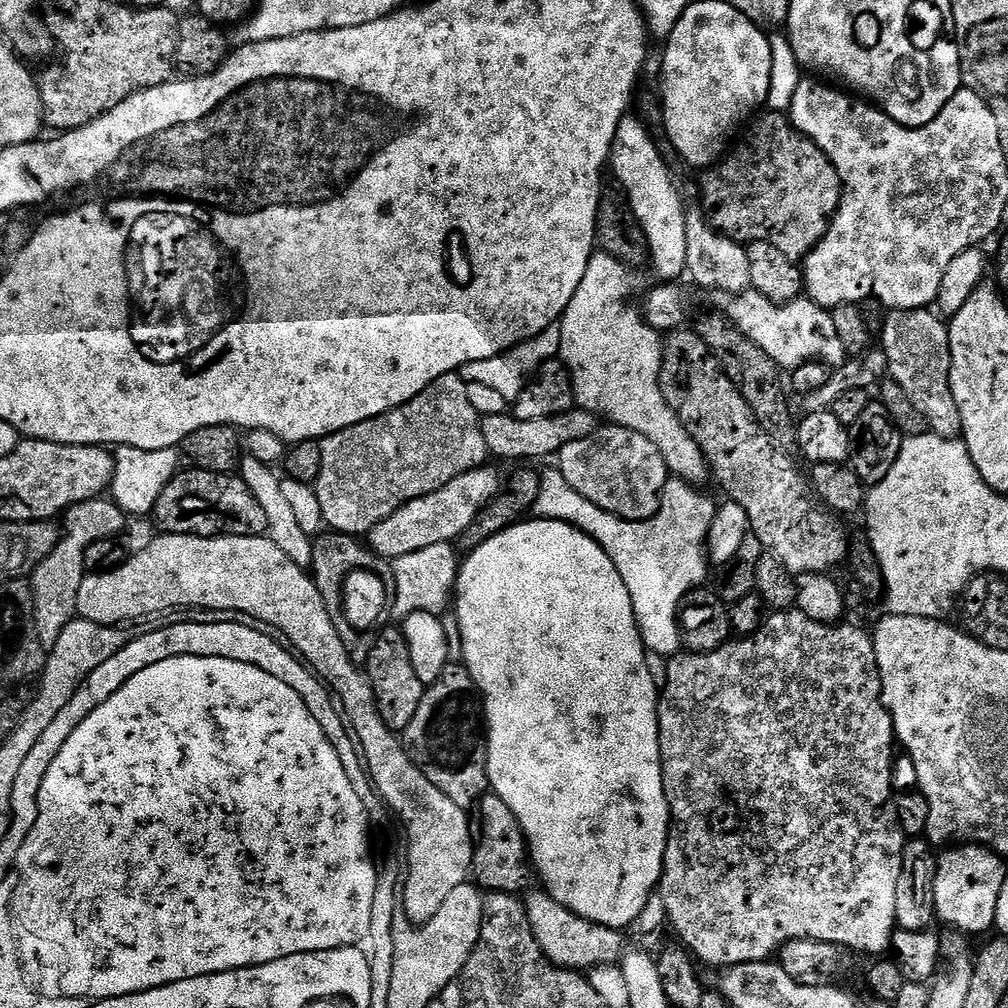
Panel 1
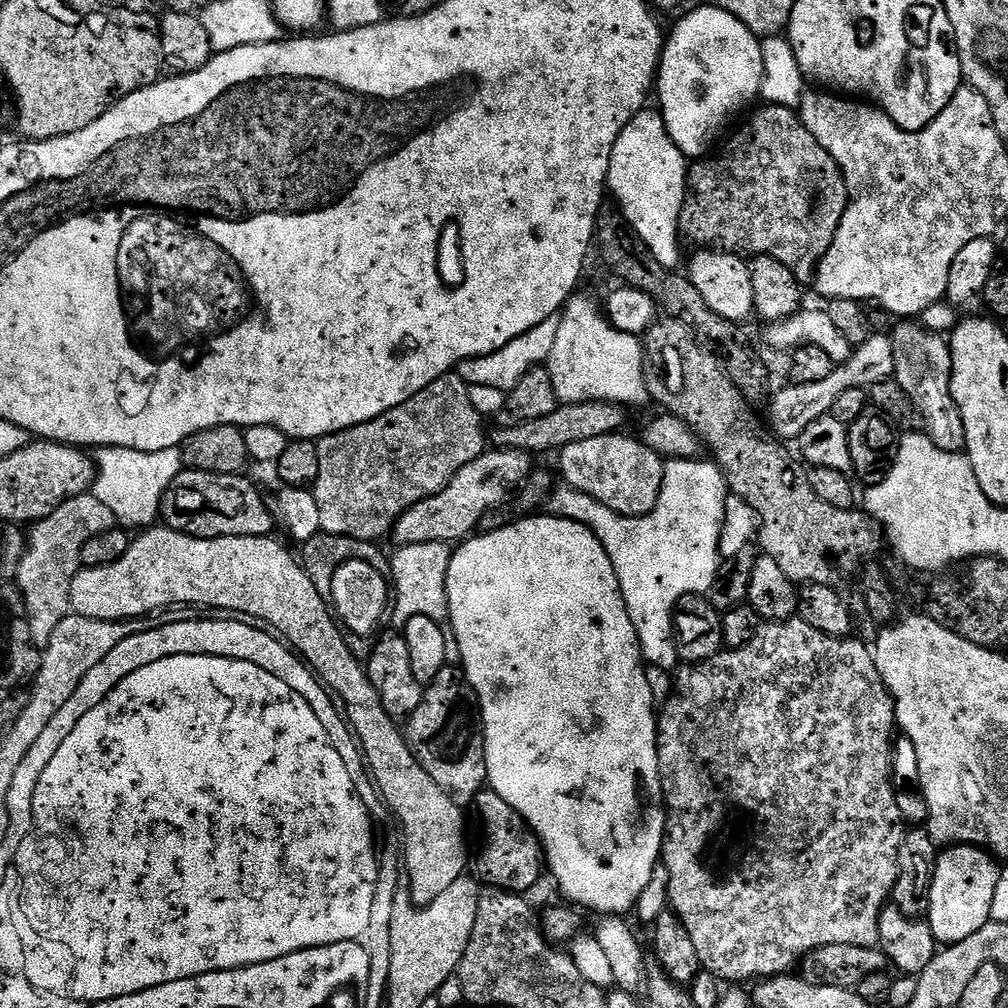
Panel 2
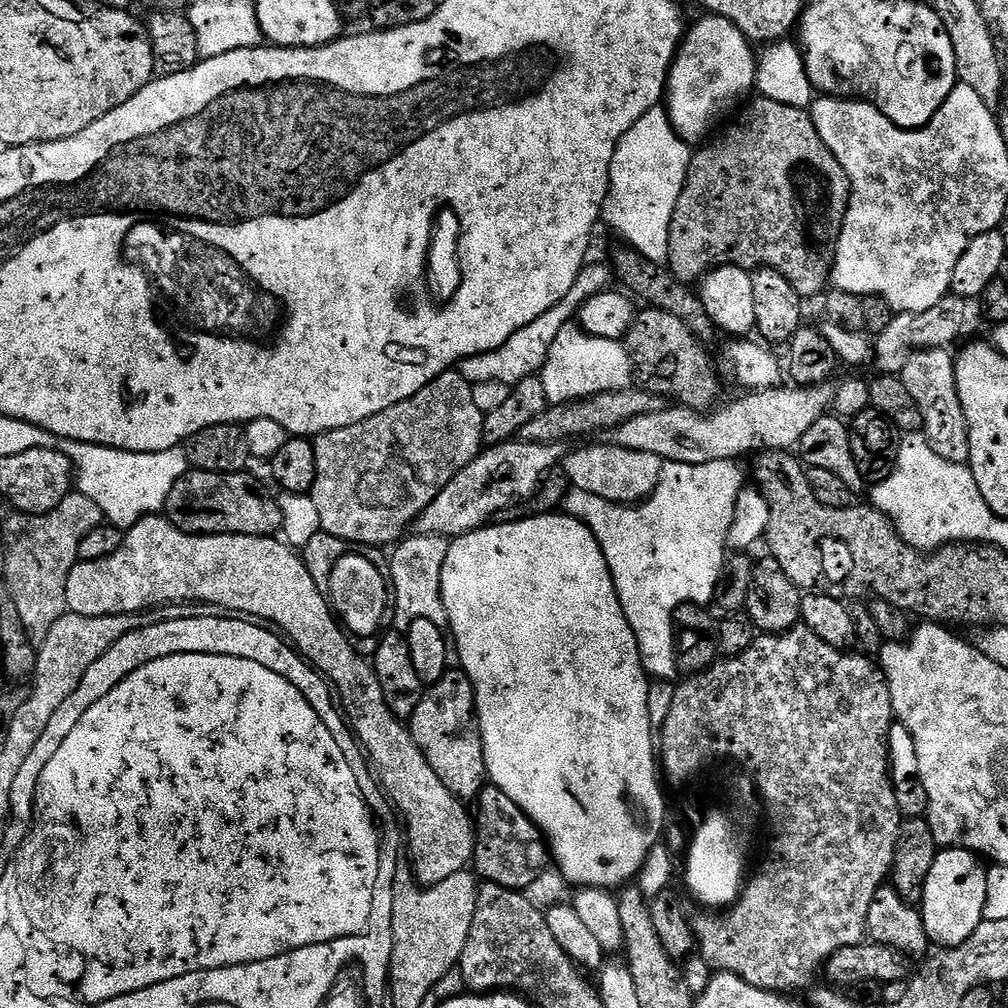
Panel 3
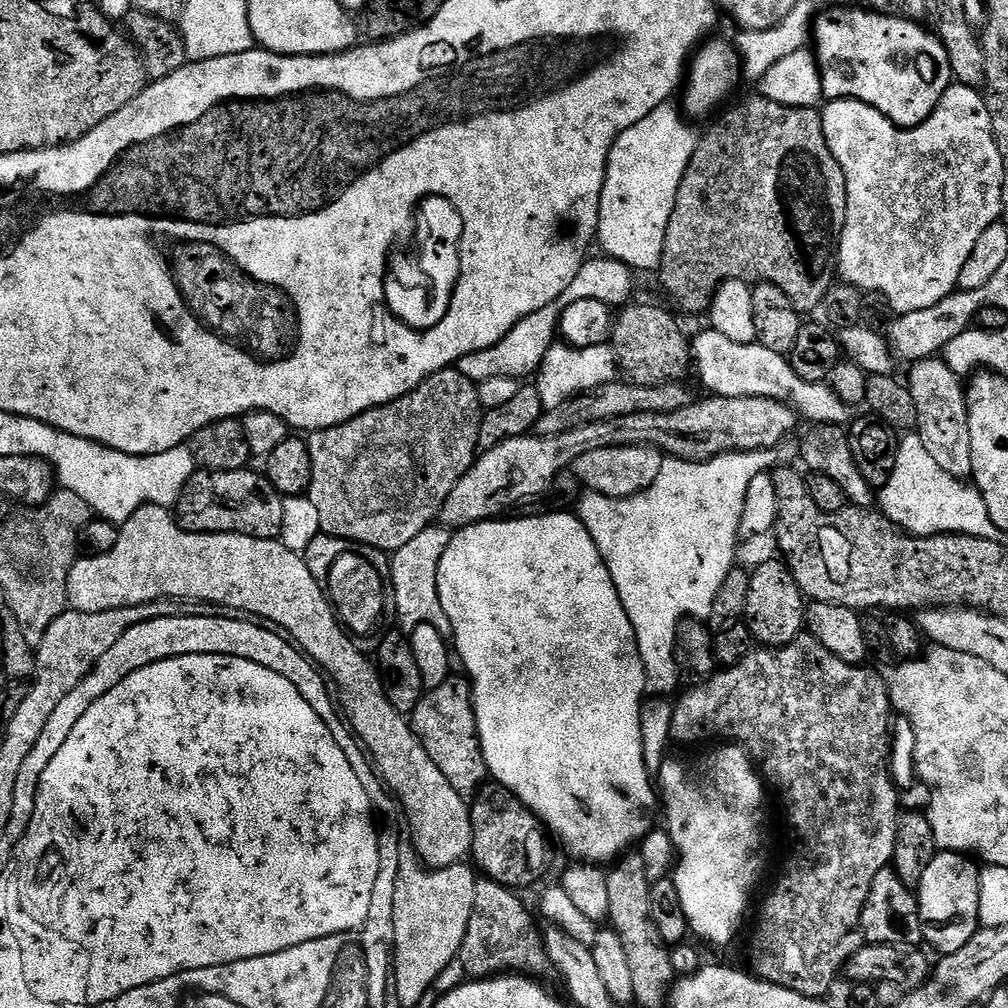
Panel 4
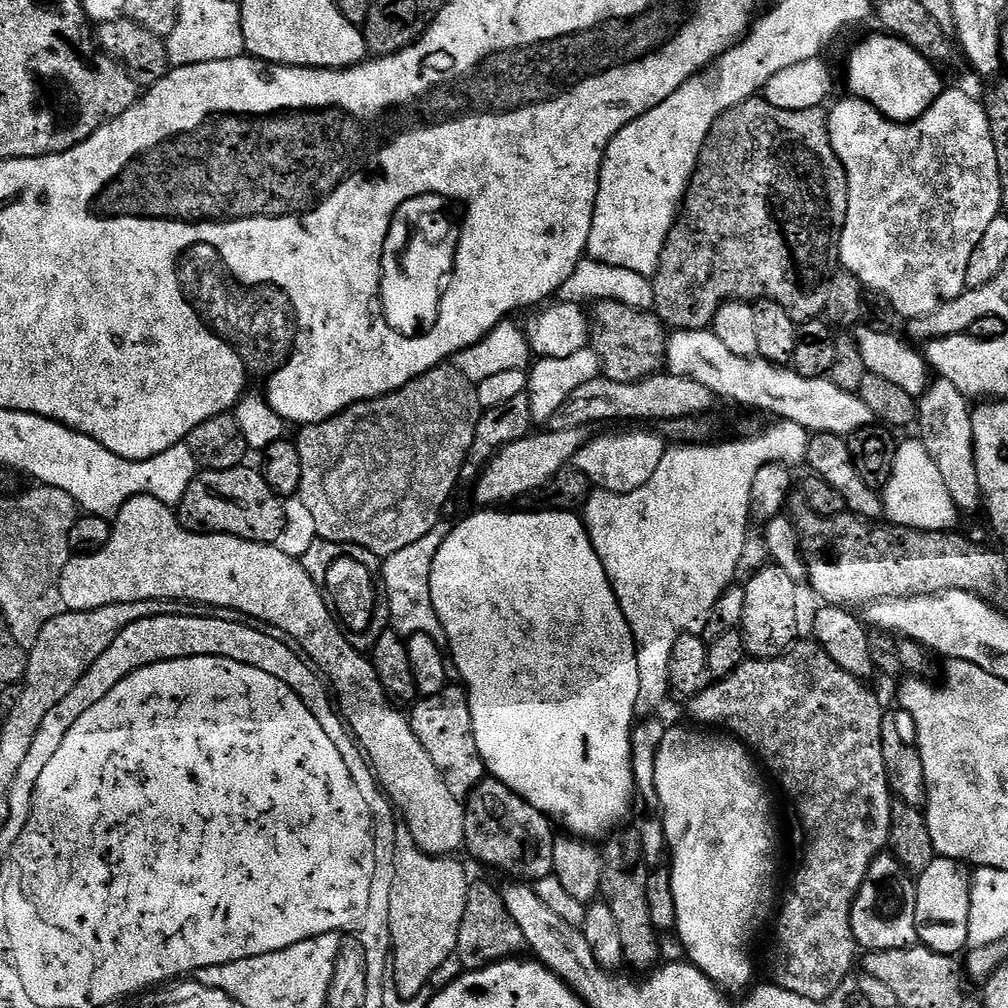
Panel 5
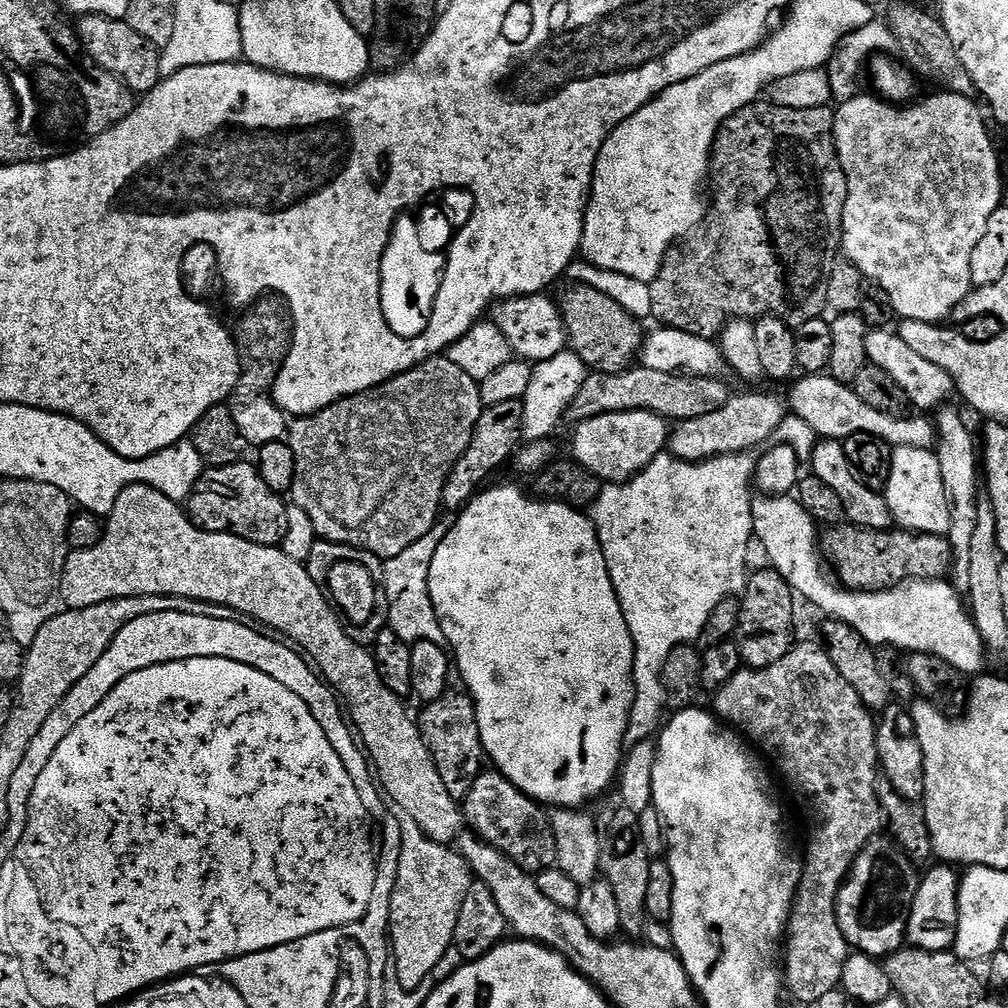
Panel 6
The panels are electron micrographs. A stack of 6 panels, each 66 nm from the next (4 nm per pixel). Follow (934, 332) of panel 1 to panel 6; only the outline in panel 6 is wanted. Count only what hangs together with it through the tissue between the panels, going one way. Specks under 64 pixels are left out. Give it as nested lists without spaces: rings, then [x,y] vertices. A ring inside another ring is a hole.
[[[944,406],[935,413],[937,441],[935,446],[938,466],[942,470],[942,486],[946,490],[946,498],[950,506],[950,530],[947,538],[952,547],[955,575],[967,577],[970,570],[970,546],[973,541],[974,526],[978,521],[977,497],[982,492],[981,473],[978,469],[978,444],[972,441],[972,432],[966,421],[960,417],[956,408]]]

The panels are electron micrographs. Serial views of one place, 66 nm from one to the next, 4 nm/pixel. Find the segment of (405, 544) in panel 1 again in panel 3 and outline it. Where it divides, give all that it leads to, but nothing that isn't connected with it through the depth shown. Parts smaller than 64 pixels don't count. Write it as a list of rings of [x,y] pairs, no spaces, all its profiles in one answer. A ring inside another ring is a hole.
[[[525,440],[509,442],[506,444],[493,444],[487,450],[481,451],[480,455],[466,466],[447,486],[422,510],[414,525],[415,535],[418,536],[443,536],[455,538],[464,536],[468,532],[476,532],[485,527],[489,522],[495,521],[499,512],[504,512],[515,500],[527,501],[536,495],[537,489],[543,482],[544,476],[552,467],[559,465],[566,455],[564,444],[531,444]]]

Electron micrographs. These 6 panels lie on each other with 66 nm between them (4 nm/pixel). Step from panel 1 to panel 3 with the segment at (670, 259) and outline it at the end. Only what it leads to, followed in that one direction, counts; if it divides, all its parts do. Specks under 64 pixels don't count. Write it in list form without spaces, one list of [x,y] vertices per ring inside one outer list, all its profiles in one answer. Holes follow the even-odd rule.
[[[667,107],[651,108],[618,142],[610,162],[608,196],[604,200],[603,223],[609,224],[627,247],[637,251],[656,264],[668,259],[670,222],[678,194],[686,182],[693,149],[674,130]]]

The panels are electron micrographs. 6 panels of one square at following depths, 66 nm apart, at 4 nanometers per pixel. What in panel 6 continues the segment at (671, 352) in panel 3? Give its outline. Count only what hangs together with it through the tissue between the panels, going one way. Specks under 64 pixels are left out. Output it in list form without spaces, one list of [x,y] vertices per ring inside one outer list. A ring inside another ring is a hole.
[[[572,282],[569,285],[569,288],[558,296],[560,313],[564,325],[568,327],[568,348],[576,352],[584,364],[598,372],[622,372],[633,367],[634,357],[643,348],[646,335],[645,329],[640,329],[641,321],[626,310],[622,310],[622,306],[614,302],[614,298],[606,298],[606,294],[594,290],[594,286],[579,282]]]

